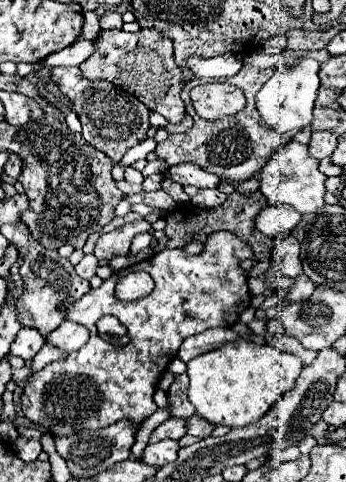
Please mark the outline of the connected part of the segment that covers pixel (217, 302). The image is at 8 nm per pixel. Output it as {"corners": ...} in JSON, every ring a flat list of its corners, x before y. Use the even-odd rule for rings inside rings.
{"corners":[[215,232,209,236,203,254,189,256,181,248,165,248,151,258,137,262,121,272,113,272,101,288,89,290,79,302,67,308,67,320,83,324,91,336,83,348,67,358,47,364,35,372,23,388,23,414,39,428,47,428,53,436,69,436,77,430,97,430,119,422,121,418,141,424,157,406,153,392,161,374,169,366,169,358,177,356,181,342,207,328,233,326,239,314,249,306,251,294,245,270,239,268,243,258,251,258,251,248,231,232],[143,270,155,280,155,290,135,302,119,302,113,294,115,284,129,272],[103,314,113,314,127,328,131,342,115,348,97,336,95,322]]}

